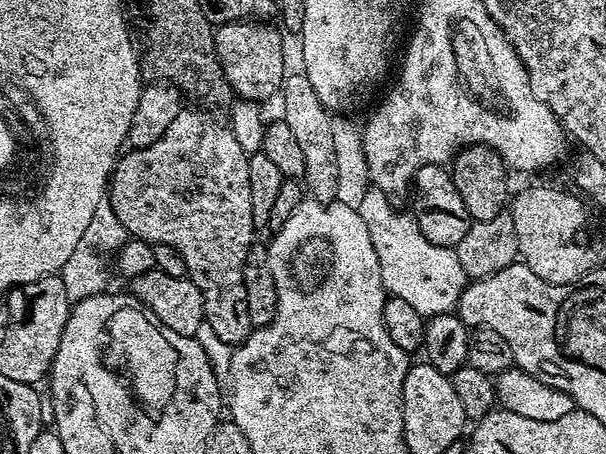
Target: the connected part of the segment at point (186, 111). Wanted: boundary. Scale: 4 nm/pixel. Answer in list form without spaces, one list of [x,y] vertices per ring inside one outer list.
[[[200,106],[181,107],[170,122],[166,134],[145,148],[125,151],[116,161],[112,179],[108,182],[107,203],[122,222],[129,237],[148,244],[165,244],[176,249],[182,258],[187,279],[198,286],[204,299],[204,323],[222,338],[222,342],[239,346],[254,331],[250,310],[246,310],[244,263],[254,243],[254,214],[250,206],[249,153],[238,146],[231,127],[219,124],[211,111]]]

